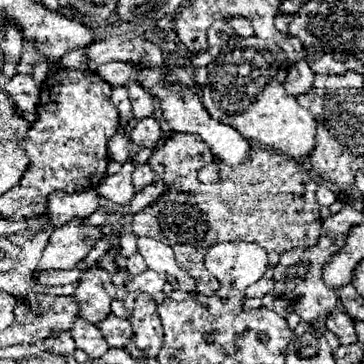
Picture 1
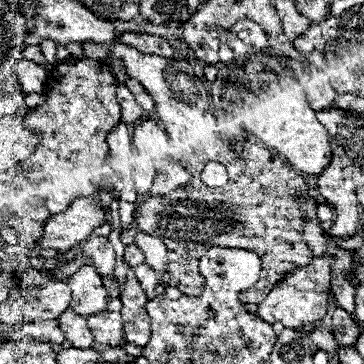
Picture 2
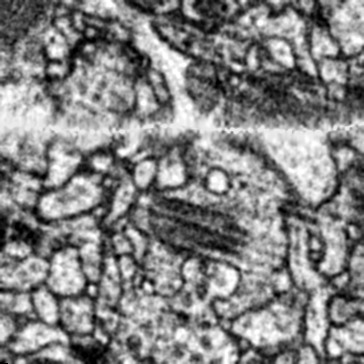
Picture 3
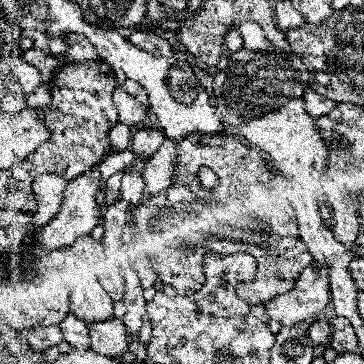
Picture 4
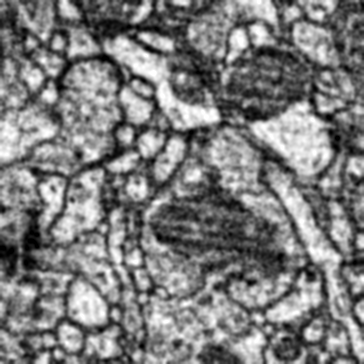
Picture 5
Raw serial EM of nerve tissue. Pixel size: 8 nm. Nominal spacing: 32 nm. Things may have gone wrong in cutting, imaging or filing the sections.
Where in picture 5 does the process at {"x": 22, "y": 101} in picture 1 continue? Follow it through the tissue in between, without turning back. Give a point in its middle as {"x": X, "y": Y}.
{"x": 31, "y": 74}

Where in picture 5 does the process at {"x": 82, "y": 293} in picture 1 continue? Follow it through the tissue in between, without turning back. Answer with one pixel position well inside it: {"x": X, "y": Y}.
{"x": 87, "y": 308}

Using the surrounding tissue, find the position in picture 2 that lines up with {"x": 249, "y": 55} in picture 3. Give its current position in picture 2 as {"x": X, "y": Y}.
{"x": 220, "y": 44}

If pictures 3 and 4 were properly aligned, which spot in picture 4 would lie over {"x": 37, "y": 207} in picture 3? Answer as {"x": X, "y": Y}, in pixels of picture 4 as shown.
{"x": 35, "y": 241}

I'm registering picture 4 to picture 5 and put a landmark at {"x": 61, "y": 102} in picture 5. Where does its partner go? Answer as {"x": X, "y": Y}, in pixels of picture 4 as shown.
{"x": 56, "y": 104}

